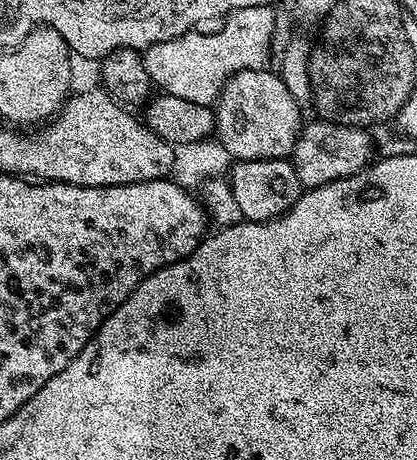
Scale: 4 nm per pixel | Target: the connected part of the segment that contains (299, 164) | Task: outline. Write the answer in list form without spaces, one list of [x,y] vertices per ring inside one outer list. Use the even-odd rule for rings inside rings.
[[[324,121],[306,122],[293,146],[291,162],[302,188],[322,187],[331,181],[351,177],[368,167],[373,155],[373,139],[368,130],[344,127]]]

